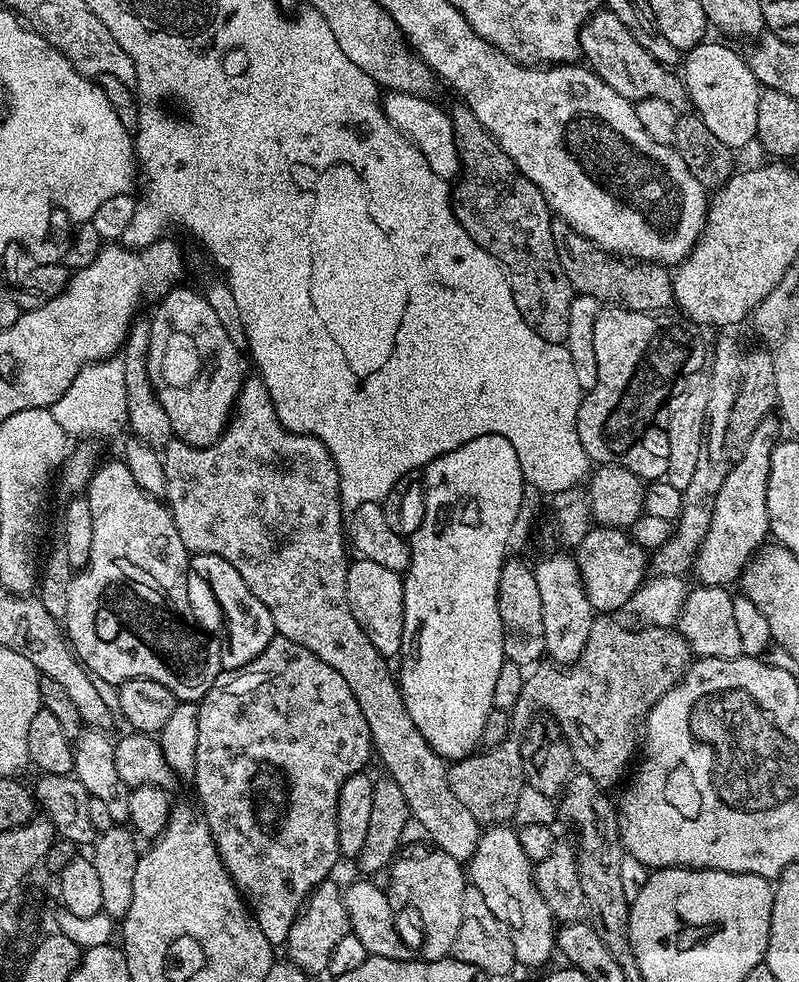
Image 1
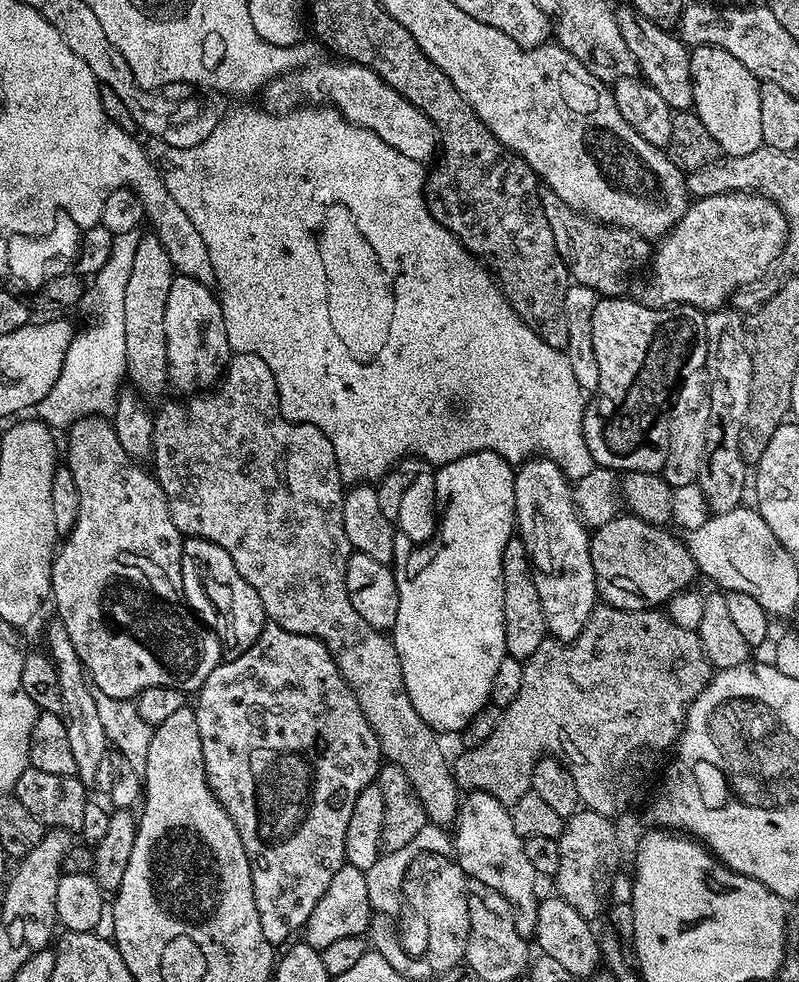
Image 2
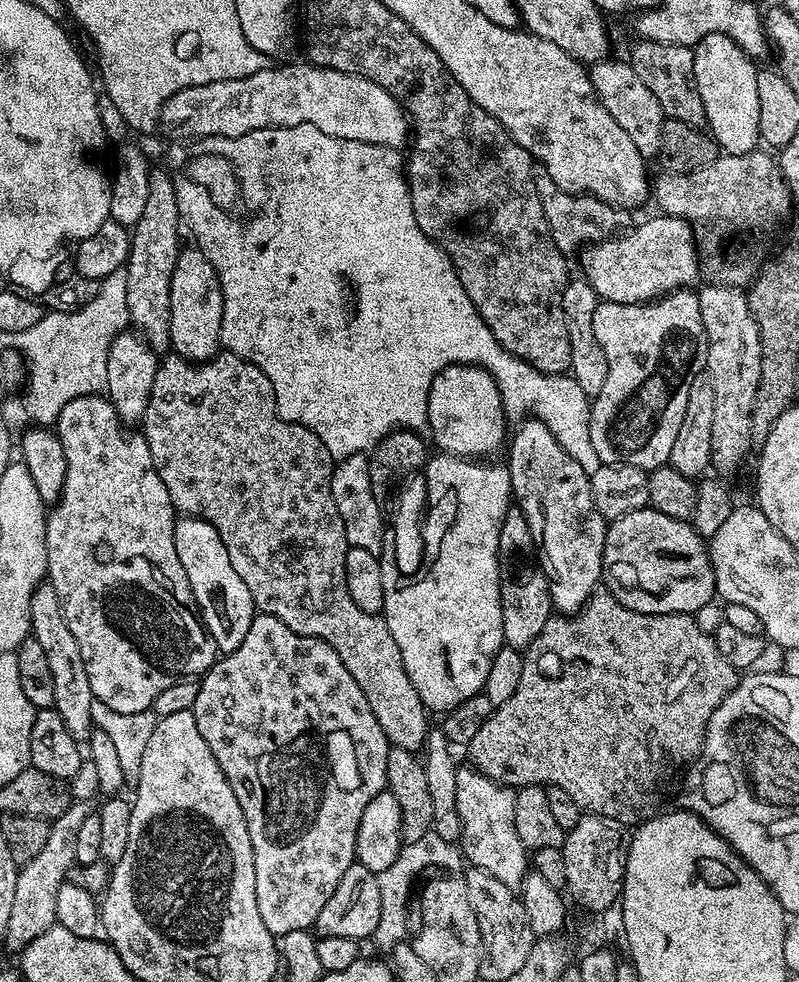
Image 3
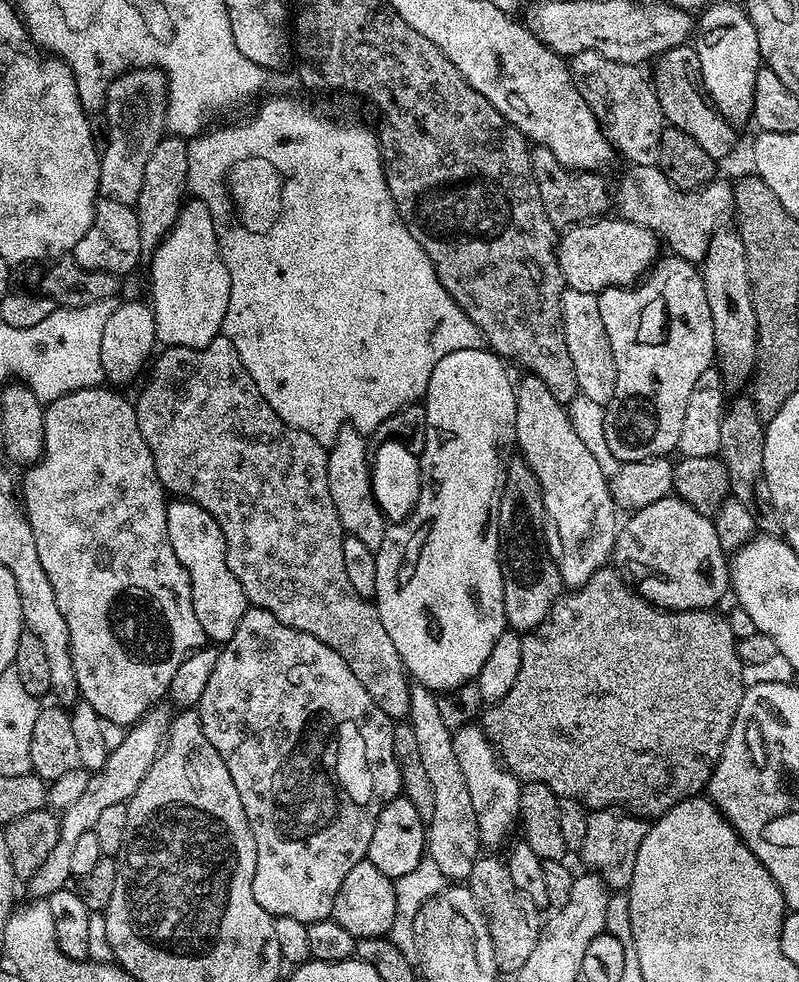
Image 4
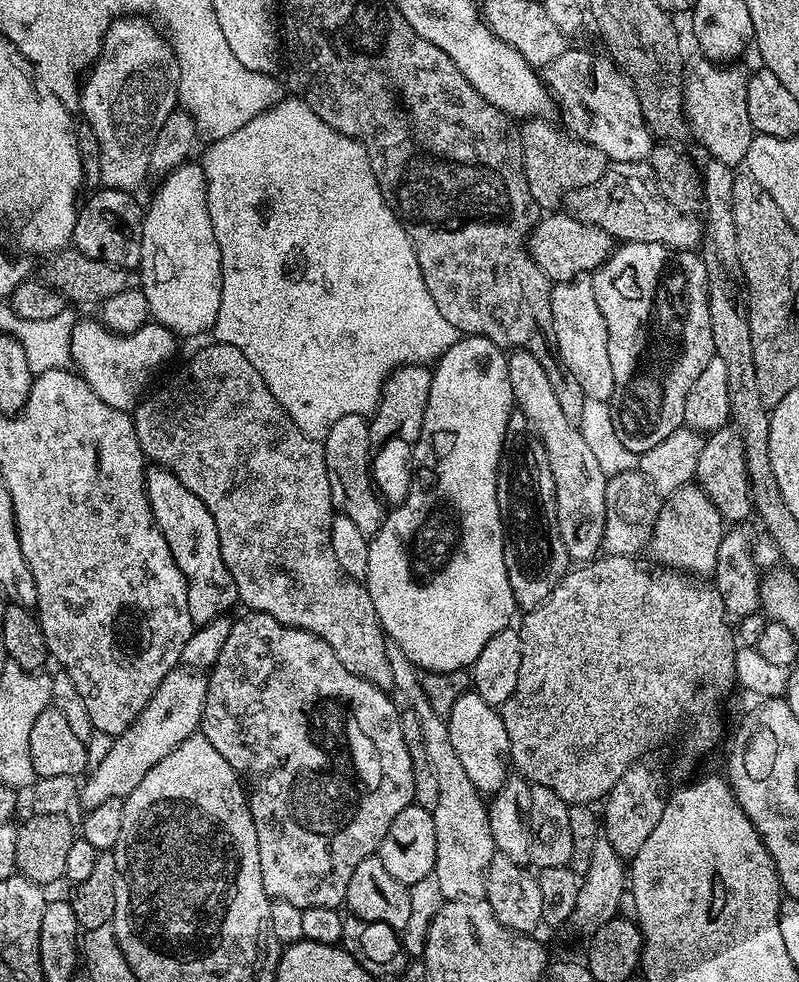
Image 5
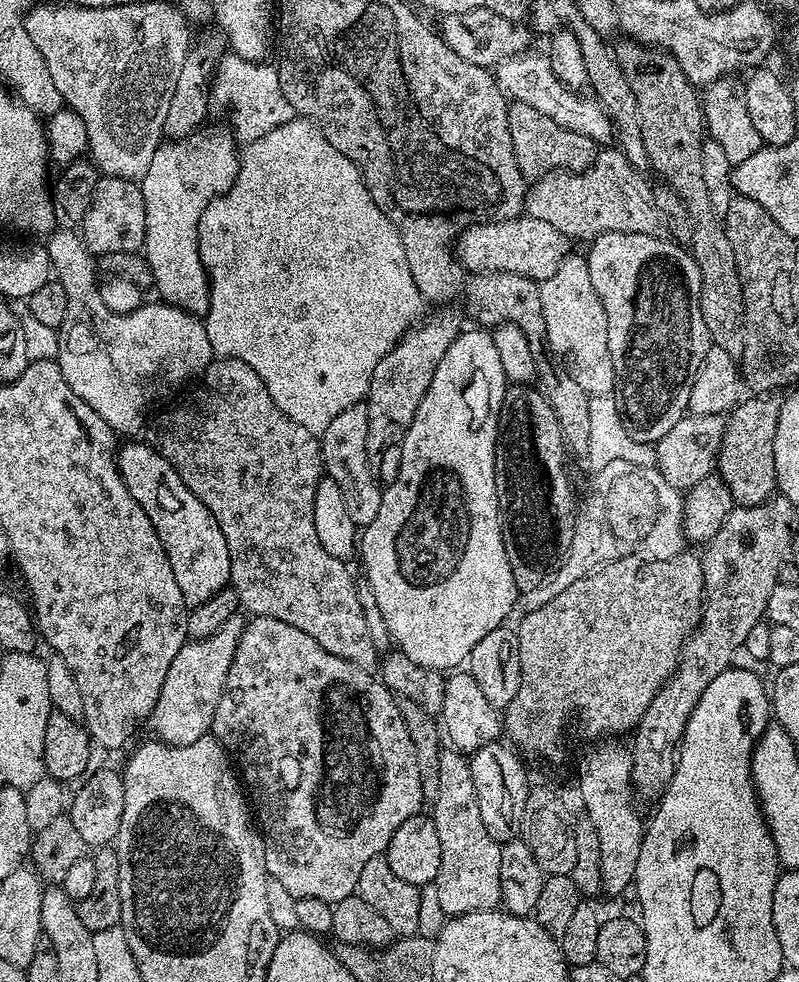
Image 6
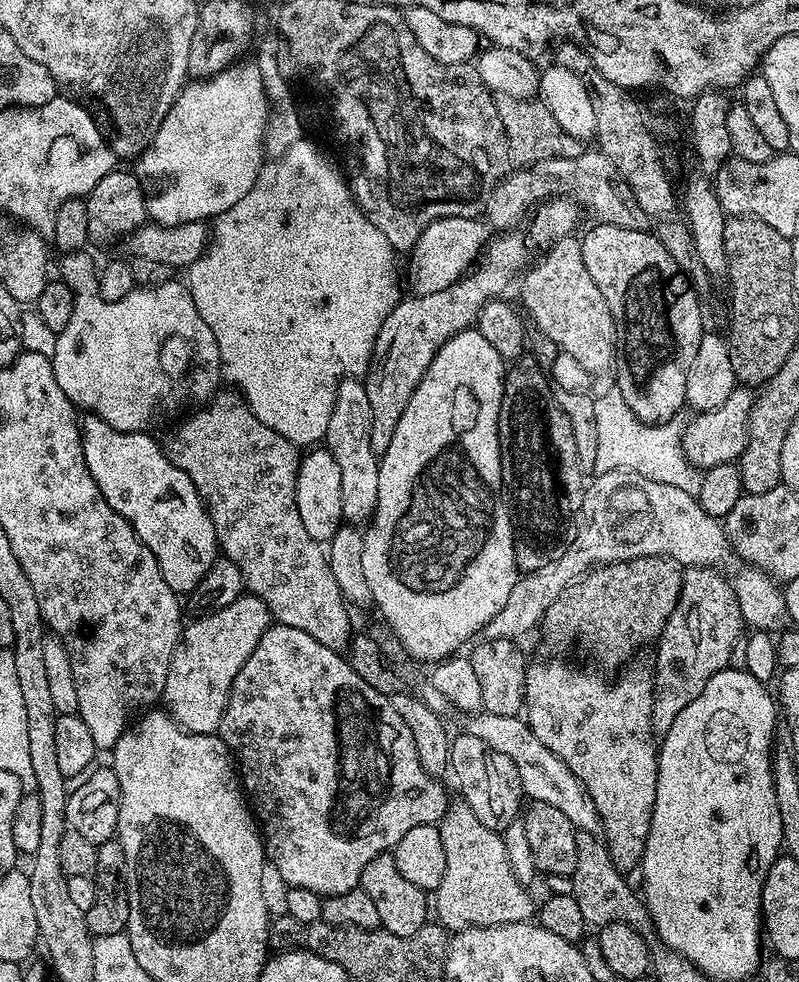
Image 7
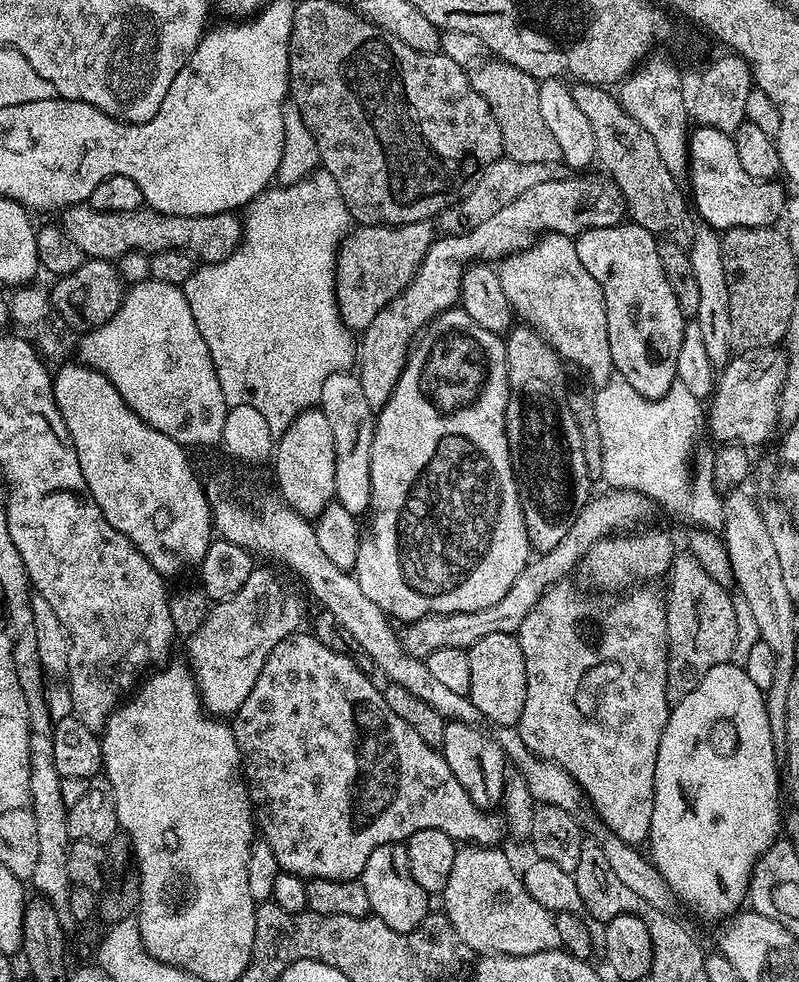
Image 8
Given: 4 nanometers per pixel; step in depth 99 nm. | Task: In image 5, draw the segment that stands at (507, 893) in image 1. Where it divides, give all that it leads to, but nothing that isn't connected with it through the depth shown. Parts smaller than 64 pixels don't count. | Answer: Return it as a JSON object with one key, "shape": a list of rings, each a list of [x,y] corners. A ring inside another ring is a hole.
{"shape":[[[474,690],[462,692],[447,717],[450,730],[450,742],[470,782],[482,794],[493,794],[499,791],[510,777],[510,753],[508,735],[499,711],[486,703]]]}

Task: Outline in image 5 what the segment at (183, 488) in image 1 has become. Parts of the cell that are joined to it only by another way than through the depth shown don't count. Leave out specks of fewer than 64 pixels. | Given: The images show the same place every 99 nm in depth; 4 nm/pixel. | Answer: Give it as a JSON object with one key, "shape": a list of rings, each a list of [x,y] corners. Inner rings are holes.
{"shape":[[[211,343],[205,348],[198,349],[189,358],[188,364],[182,365],[173,374],[169,384],[162,385],[153,396],[145,395],[136,404],[134,419],[140,449],[144,451],[145,457],[153,465],[174,474],[174,478],[178,478],[178,482],[182,482],[182,486],[186,486],[186,490],[190,490],[190,494],[202,498],[202,506],[206,506],[206,510],[210,510],[210,514],[214,518],[214,526],[218,526],[222,562],[226,562],[226,566],[230,570],[230,578],[236,587],[239,603],[241,605],[244,603],[245,609],[265,612],[278,622],[291,624],[293,628],[301,628],[322,638],[322,642],[326,642],[326,646],[330,646],[330,650],[334,650],[334,654],[338,654],[338,662],[342,662],[342,666],[346,666],[346,670],[350,670],[350,674],[358,674],[358,678],[371,684],[377,684],[382,689],[391,689],[394,674],[390,670],[390,658],[388,657],[390,644],[385,637],[384,628],[380,624],[379,618],[376,617],[374,602],[370,602],[367,587],[361,581],[350,578],[350,574],[346,574],[346,570],[342,570],[342,566],[338,566],[338,558],[334,558],[334,546],[330,546],[334,505],[330,494],[330,478],[326,474],[323,443],[302,434],[302,430],[298,430],[298,426],[294,426],[290,414],[286,414],[286,410],[282,410],[282,406],[276,401],[274,394],[270,394],[262,374],[258,374],[258,370],[254,370],[254,366],[250,366],[250,358],[246,358],[246,354],[242,354],[242,350],[229,344]]]}

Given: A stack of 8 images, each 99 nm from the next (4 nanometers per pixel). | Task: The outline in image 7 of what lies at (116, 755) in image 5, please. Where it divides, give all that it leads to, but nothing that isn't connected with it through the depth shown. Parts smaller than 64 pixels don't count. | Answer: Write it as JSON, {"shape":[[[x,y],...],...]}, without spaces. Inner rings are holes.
{"shape":[[[245,594],[230,602],[230,606],[201,615],[189,628],[187,625],[181,631],[162,697],[163,707],[179,727],[186,732],[207,736],[219,729],[238,670],[242,670],[246,658],[254,652],[254,646],[258,646],[258,638],[262,638],[272,623],[266,602]]]}

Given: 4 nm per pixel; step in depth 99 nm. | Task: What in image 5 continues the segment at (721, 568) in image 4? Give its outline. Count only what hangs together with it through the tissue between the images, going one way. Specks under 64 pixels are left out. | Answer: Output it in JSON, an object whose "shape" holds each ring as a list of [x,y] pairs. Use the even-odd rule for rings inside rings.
{"shape":[[[682,485],[678,491],[667,493],[668,500],[659,505],[652,537],[648,539],[647,555],[653,556],[659,567],[685,573],[693,578],[713,575],[718,561],[718,548],[726,531],[726,522],[718,514],[714,502],[706,498],[700,485]]]}

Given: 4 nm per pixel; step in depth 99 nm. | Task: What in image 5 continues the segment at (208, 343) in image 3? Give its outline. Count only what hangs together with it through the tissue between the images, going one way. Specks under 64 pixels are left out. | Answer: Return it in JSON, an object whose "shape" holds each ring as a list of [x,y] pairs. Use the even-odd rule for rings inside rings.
{"shape":[[[195,162],[178,166],[163,177],[161,184],[164,185],[157,190],[144,214],[143,279],[152,280],[157,313],[170,311],[172,304],[188,304],[192,300],[193,330],[215,329],[218,302],[222,302],[222,262],[208,213],[203,167]]]}

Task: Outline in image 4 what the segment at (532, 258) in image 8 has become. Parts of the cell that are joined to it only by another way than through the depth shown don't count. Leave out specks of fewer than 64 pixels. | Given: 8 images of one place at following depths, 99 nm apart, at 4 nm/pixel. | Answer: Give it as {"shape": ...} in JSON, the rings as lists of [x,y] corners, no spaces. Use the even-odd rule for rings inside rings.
{"shape":[[[565,287],[560,299],[560,317],[566,350],[570,350],[570,362],[574,362],[574,375],[578,378],[579,395],[590,398],[590,402],[608,405],[614,398],[616,371],[610,338],[606,338],[606,326],[602,326],[602,314],[598,310],[597,293]]]}

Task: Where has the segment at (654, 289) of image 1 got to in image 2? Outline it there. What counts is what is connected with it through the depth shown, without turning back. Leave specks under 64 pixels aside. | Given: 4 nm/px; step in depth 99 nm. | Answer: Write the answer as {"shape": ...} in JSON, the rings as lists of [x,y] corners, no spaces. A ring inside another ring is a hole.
{"shape":[[[541,191],[542,214],[546,214],[546,222],[550,222],[550,234],[554,234],[554,246],[558,246],[558,254],[566,266],[569,277],[582,286],[590,286],[597,297],[620,298],[625,295],[632,275],[640,267],[647,265],[653,253],[653,245],[629,228],[617,228],[615,224],[603,224],[585,216],[583,212],[574,210],[558,198],[558,194]]]}

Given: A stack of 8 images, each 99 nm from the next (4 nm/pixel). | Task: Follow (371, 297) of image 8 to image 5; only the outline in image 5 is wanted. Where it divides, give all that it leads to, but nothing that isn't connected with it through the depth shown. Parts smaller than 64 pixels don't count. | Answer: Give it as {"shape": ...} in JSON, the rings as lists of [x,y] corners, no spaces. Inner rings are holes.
{"shape":[[[548,214],[537,220],[536,227],[528,236],[528,253],[534,262],[547,274],[549,281],[561,284],[575,280],[585,274],[591,274],[601,268],[613,250],[612,236],[593,224],[584,224],[581,220],[561,214]]]}

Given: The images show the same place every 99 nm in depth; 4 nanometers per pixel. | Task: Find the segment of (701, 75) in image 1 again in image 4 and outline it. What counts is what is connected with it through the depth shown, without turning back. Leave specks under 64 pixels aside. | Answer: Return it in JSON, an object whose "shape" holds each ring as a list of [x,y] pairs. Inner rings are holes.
{"shape":[[[709,3],[708,7],[699,13],[694,47],[708,99],[733,126],[749,123],[754,106],[754,78],[762,66],[762,61],[758,34],[747,11],[741,5],[739,8],[736,4]]]}

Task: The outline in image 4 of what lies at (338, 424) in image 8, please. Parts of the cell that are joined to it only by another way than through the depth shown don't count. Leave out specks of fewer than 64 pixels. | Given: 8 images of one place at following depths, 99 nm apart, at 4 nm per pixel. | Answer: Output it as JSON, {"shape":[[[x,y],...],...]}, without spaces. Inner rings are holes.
{"shape":[[[351,426],[340,429],[338,438],[328,448],[328,485],[330,498],[334,498],[334,510],[338,510],[338,522],[345,533],[358,542],[370,546],[374,550],[382,546],[382,538],[386,538],[389,521],[379,508],[372,489],[370,470],[370,446],[365,433],[356,431]]]}

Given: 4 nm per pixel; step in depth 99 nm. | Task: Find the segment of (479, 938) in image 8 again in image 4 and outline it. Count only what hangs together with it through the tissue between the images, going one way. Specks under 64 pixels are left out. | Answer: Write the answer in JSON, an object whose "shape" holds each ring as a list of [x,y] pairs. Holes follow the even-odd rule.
{"shape":[[[413,683],[406,720],[414,730],[430,786],[434,786],[434,814],[426,824],[427,859],[434,861],[448,882],[464,882],[482,852],[480,831],[470,793],[466,790],[466,778],[462,778],[462,769],[458,767],[458,758],[454,754],[453,731],[442,722],[437,697],[437,693],[426,686]]]}

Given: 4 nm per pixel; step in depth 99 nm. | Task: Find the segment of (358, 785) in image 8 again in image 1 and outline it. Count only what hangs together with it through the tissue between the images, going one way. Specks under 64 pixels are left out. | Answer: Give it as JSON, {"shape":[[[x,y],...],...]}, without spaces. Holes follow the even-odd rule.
{"shape":[[[277,634],[244,668],[229,668],[221,670],[218,678],[214,678],[214,686],[198,704],[198,750],[194,754],[194,770],[190,777],[191,783],[196,783],[196,796],[200,799],[198,803],[202,818],[208,823],[210,834],[216,843],[218,854],[230,874],[230,878],[236,884],[236,888],[244,897],[252,917],[258,922],[258,930],[266,934],[266,938],[274,946],[285,943],[290,934],[290,926],[300,915],[300,909],[304,907],[312,891],[333,875],[332,867],[336,860],[341,859],[338,850],[338,826],[336,825],[336,807],[338,806],[338,794],[342,782],[350,778],[356,772],[363,772],[369,766],[368,759],[373,759],[374,749],[372,746],[372,735],[370,726],[366,726],[366,718],[362,714],[362,706],[358,706],[358,698],[350,690],[346,678],[334,670],[318,654],[306,650],[306,646],[298,646],[298,642],[290,642],[290,638]]]}

